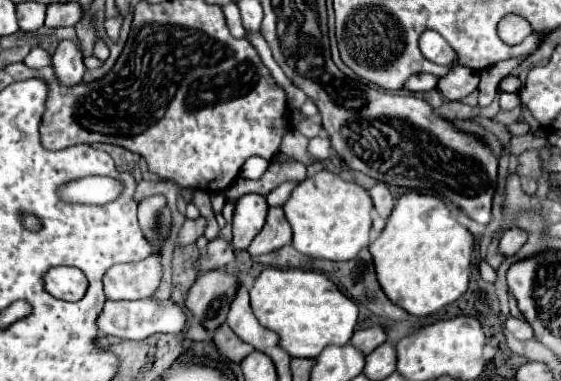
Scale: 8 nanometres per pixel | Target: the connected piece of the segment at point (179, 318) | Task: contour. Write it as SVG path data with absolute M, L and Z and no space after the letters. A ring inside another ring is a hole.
M105 301L101 317L97 317L97 327L103 335L115 335L121 339L145 339L153 333L181 333L185 329L185 311L171 301Z

